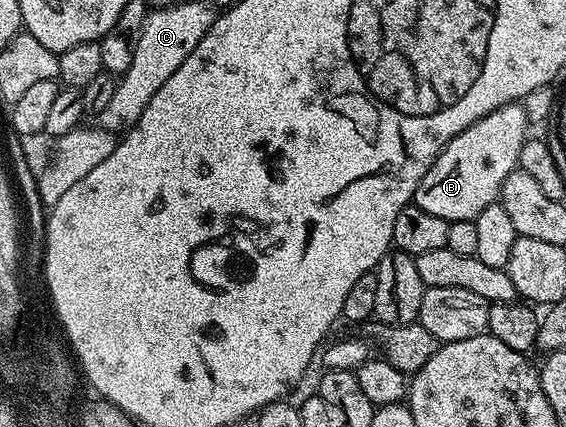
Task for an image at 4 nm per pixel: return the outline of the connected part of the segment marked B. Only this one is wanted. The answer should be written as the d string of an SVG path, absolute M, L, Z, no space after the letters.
M520 102L509 103L506 107L487 113L482 119L475 121L475 125L463 129L463 133L459 133L441 150L431 169L427 169L427 173L413 190L412 206L424 209L426 213L432 213L434 217L443 217L448 223L468 219L476 221L479 213L487 209L487 205L498 202L507 173L518 170L519 153L530 134L529 130L531 130L531 124Z

